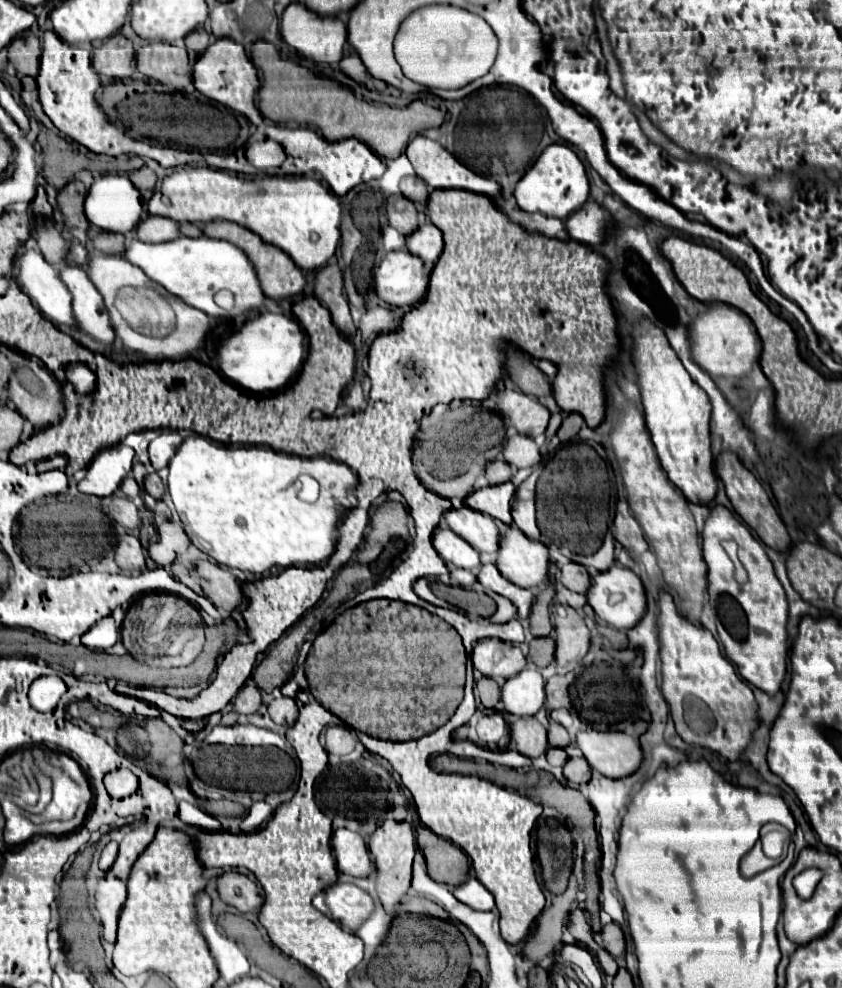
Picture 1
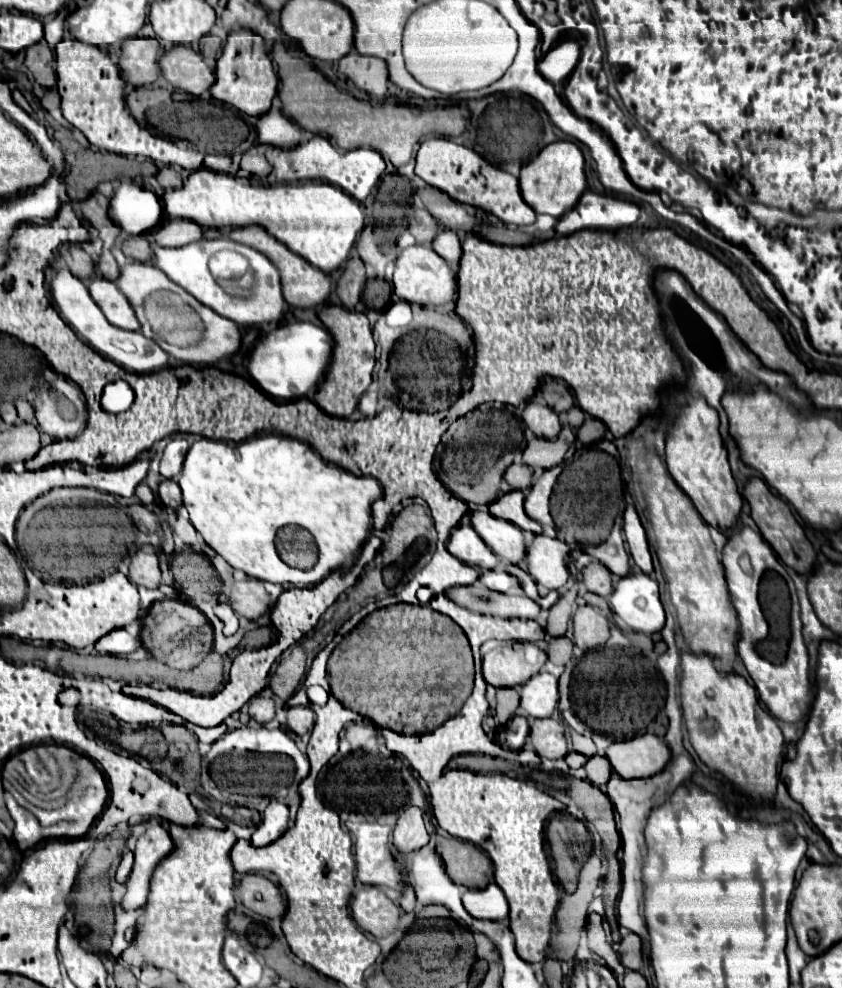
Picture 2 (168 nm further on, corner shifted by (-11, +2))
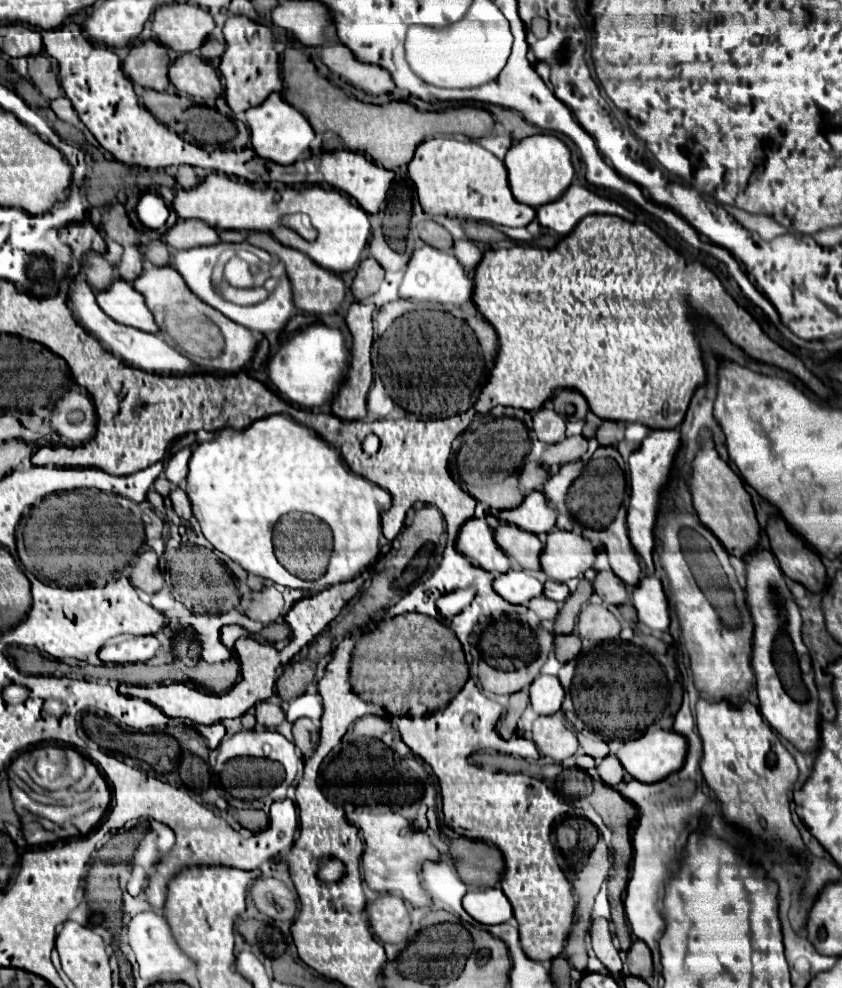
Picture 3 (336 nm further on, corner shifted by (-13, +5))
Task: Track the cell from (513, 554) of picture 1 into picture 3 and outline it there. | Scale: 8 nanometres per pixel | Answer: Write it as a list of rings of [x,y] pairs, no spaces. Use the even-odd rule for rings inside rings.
[[[554,528],[548,534],[540,562],[548,578],[566,582],[594,568],[596,550],[584,536]]]

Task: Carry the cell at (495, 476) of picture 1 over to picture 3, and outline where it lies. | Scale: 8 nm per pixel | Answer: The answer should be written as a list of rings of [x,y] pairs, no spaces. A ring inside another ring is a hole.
[[[526,462],[522,472],[520,472],[520,484],[526,492],[542,490],[546,478],[548,478],[548,470],[540,462]]]

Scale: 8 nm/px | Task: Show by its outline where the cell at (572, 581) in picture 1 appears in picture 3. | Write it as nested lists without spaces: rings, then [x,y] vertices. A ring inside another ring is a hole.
[[[611,570],[598,571],[592,584],[594,592],[600,595],[606,604],[620,606],[628,600],[624,582]]]

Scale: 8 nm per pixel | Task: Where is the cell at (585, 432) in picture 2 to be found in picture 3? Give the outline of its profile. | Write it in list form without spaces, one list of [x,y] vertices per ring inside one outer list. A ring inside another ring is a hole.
[[[602,422],[602,426],[596,432],[596,440],[602,446],[618,446],[618,442],[624,438],[624,430],[624,422]]]

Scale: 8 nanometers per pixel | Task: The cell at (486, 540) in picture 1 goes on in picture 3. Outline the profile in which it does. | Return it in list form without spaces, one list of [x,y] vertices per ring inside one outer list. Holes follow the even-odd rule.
[[[500,524],[496,530],[496,542],[508,556],[518,560],[522,568],[540,570],[540,554],[544,546],[536,534],[512,524]]]

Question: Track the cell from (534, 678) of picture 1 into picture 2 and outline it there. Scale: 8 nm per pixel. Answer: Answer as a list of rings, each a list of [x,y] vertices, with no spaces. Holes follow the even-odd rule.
[[[538,673],[520,687],[520,705],[532,717],[550,717],[558,707],[558,679]]]

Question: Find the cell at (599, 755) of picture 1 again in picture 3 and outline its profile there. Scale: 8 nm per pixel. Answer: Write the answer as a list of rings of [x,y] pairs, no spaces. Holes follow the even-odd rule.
[[[650,730],[642,738],[626,742],[618,750],[618,758],[628,774],[632,774],[636,780],[652,784],[652,782],[664,780],[672,772],[678,772],[684,764],[686,752],[688,752],[688,742],[682,734],[676,734],[672,730]]]

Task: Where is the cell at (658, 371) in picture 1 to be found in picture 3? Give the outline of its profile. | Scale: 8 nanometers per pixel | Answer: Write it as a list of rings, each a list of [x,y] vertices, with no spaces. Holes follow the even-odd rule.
[[[702,432],[702,444],[702,450],[696,454],[692,462],[694,474],[690,478],[690,492],[694,508],[698,512],[700,522],[720,540],[728,554],[744,560],[760,542],[760,526],[754,514],[750,494],[744,490],[744,484],[738,478],[738,474],[726,462],[722,462],[718,452],[714,450],[708,432]]]

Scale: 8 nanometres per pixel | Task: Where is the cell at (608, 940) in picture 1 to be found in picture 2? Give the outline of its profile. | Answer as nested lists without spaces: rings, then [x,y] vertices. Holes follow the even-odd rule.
[[[628,933],[622,937],[620,945],[618,945],[618,953],[620,953],[620,961],[626,969],[640,969],[642,967],[642,943],[640,937],[636,937],[634,933]]]

